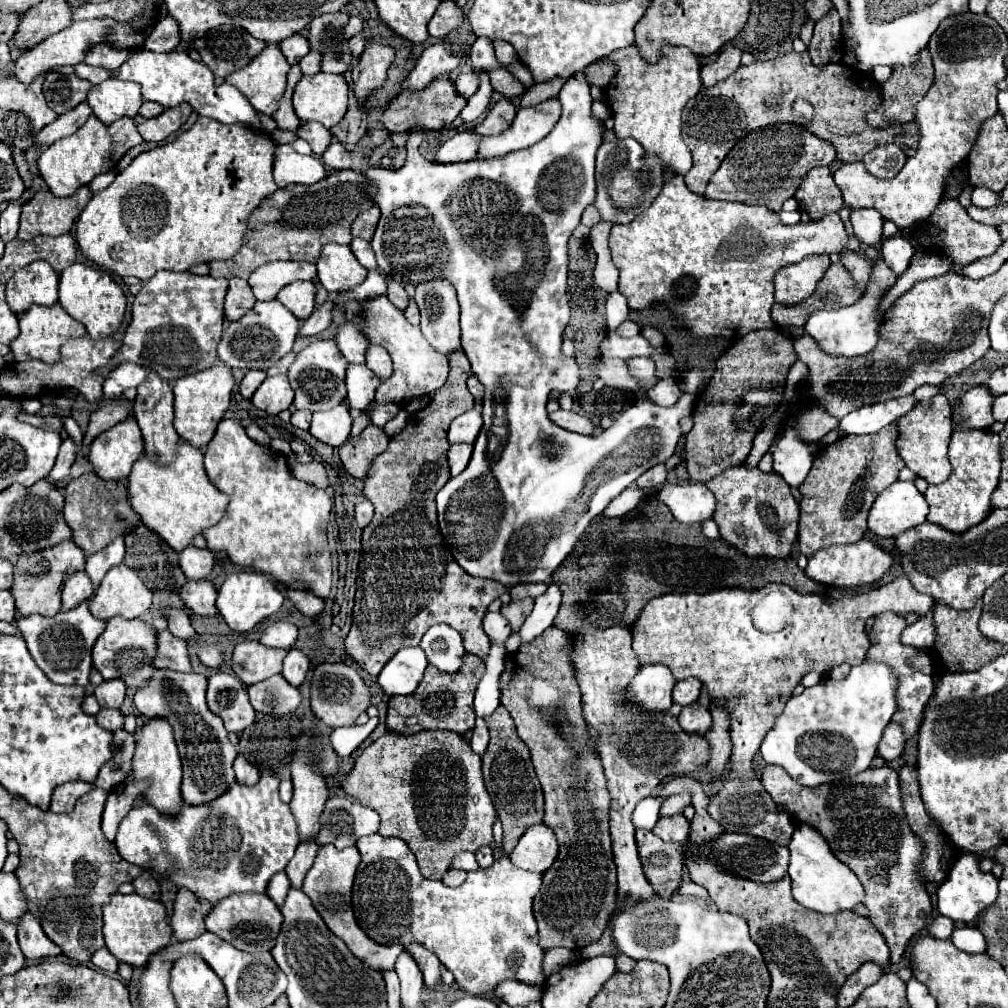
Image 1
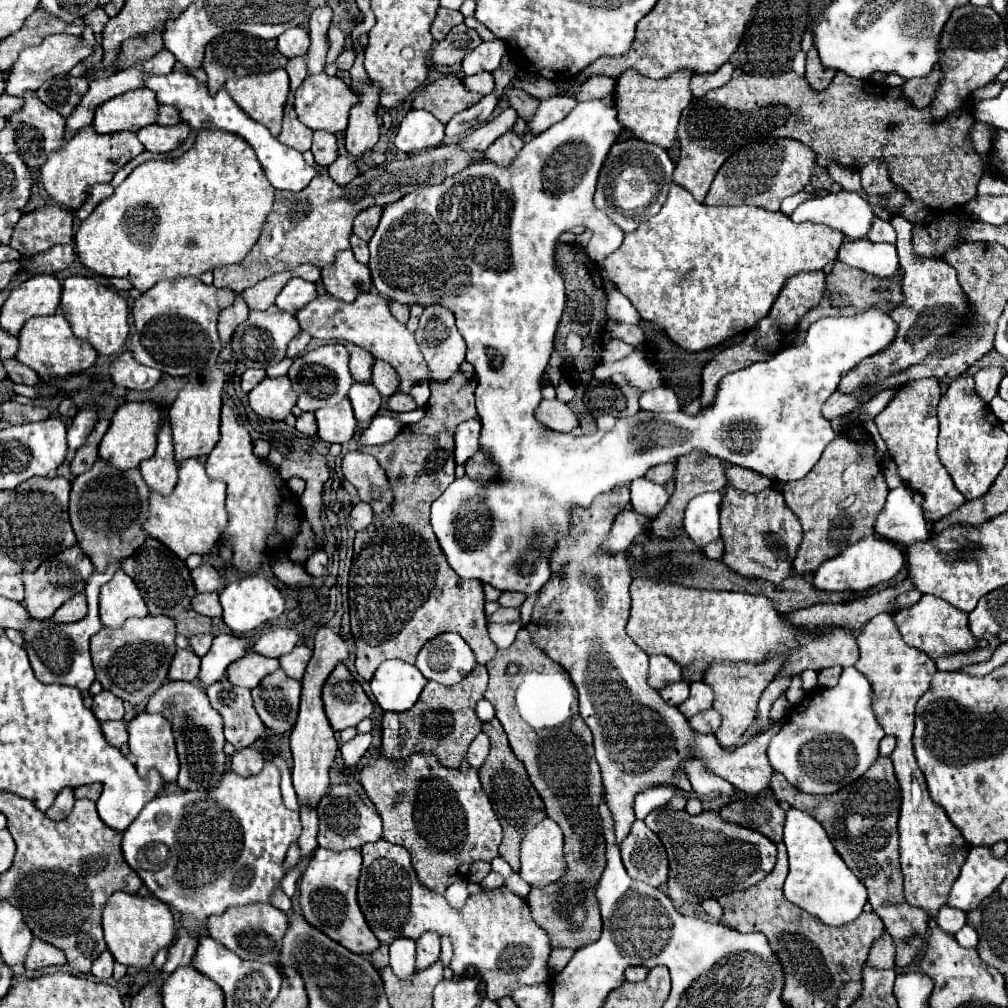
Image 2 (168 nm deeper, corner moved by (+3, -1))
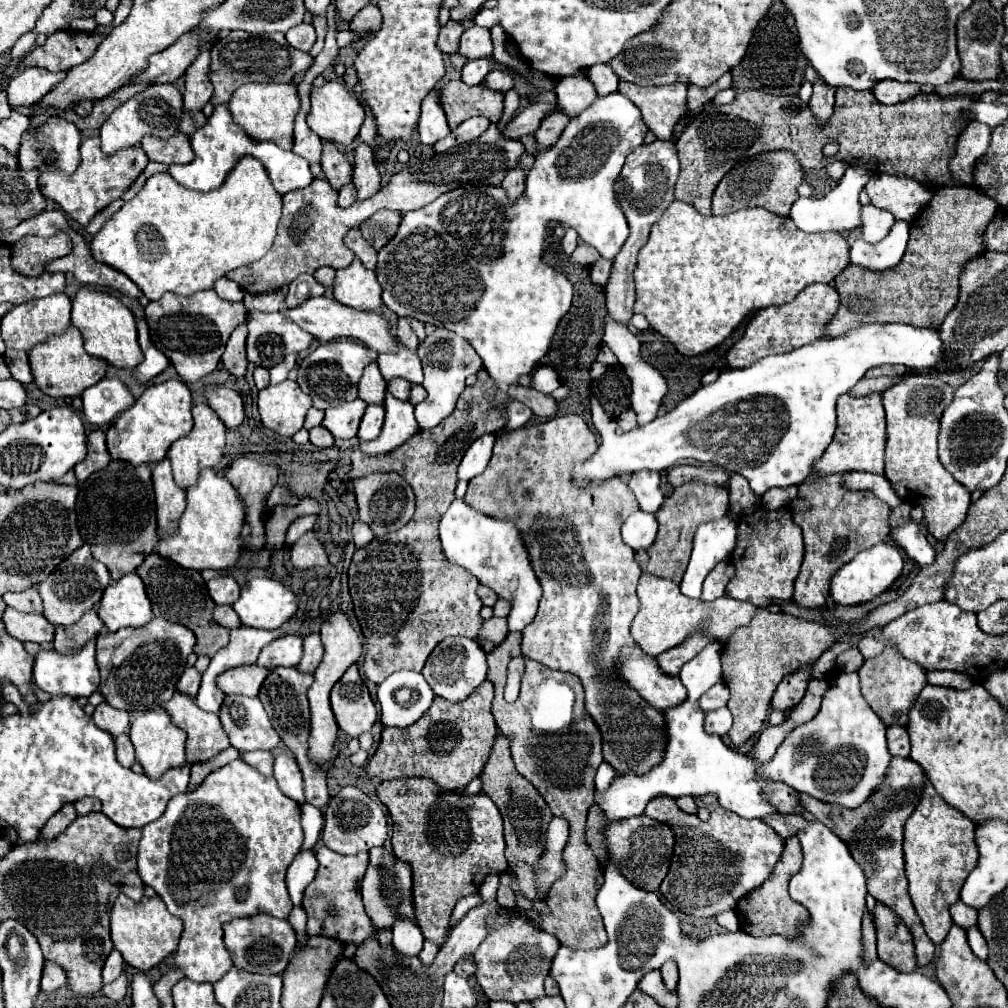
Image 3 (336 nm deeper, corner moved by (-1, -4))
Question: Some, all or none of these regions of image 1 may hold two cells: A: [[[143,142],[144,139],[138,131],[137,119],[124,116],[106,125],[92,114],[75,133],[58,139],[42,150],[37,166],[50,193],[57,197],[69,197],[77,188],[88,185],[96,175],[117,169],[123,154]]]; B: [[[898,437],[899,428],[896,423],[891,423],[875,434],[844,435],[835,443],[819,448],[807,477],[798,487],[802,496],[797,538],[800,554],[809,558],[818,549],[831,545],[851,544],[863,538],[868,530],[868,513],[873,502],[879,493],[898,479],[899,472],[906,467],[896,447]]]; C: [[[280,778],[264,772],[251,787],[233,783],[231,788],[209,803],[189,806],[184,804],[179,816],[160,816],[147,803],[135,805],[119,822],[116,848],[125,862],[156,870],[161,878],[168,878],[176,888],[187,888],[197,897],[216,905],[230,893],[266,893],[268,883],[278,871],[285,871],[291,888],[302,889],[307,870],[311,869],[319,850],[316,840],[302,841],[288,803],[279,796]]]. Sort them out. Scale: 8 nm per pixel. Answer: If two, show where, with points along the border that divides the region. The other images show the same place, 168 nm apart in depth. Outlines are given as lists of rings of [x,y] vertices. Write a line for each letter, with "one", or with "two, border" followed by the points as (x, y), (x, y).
A: one
B: one
C: two, border (300, 840), (294, 854), (284, 866), (284, 870)

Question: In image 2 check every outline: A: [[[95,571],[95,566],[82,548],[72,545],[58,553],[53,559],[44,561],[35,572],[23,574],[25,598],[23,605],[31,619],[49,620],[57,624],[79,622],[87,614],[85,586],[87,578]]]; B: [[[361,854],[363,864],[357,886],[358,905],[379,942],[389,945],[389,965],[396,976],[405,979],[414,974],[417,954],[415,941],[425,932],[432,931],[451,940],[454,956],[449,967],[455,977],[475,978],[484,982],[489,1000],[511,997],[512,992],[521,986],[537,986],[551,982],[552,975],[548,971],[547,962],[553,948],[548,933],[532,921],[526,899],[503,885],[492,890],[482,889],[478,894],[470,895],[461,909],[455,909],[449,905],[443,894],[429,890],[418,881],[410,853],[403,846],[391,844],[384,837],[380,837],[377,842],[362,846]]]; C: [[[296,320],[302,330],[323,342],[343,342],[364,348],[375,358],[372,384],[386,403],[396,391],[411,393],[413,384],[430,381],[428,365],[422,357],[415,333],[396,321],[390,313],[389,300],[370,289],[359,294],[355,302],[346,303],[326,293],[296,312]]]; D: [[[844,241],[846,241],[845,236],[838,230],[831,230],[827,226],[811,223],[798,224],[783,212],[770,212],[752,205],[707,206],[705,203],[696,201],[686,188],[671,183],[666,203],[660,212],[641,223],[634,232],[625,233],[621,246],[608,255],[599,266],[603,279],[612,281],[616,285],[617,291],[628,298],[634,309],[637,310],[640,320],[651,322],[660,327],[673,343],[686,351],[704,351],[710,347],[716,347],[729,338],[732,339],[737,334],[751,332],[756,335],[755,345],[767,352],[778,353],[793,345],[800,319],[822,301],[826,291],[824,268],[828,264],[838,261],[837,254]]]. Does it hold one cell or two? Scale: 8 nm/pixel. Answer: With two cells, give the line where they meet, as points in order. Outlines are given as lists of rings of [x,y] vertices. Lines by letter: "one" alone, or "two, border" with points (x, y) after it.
A: two, border (84, 593), (77, 593), (68, 599), (51, 618)
B: two, border (414, 941), (410, 937), (400, 935), (388, 944)
C: two, border (375, 360), (385, 361), (397, 373), (399, 377), (399, 390)
D: two, border (823, 271), (819, 269), (792, 275), (781, 288), (766, 315), (750, 331)

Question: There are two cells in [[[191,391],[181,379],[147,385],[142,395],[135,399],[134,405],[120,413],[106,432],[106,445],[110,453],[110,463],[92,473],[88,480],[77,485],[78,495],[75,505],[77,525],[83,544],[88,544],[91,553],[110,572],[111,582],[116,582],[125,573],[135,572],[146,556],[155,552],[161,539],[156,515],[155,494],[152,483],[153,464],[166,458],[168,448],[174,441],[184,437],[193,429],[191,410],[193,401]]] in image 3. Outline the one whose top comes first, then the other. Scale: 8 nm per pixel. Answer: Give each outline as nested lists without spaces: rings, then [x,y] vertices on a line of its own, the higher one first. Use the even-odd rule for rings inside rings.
[[[181,379],[147,385],[134,405],[120,413],[106,432],[106,445],[111,460],[127,461],[138,467],[155,464],[166,458],[168,448],[174,441],[193,429],[191,391]]]
[[[110,460],[110,463],[92,473],[88,480],[77,485],[78,495],[75,505],[77,525],[83,544],[88,544],[91,553],[110,572],[111,582],[116,582],[125,573],[135,572],[143,563],[146,556],[155,552],[155,547],[161,539],[156,515],[155,494],[152,483],[151,464],[143,464],[134,467],[127,461]]]

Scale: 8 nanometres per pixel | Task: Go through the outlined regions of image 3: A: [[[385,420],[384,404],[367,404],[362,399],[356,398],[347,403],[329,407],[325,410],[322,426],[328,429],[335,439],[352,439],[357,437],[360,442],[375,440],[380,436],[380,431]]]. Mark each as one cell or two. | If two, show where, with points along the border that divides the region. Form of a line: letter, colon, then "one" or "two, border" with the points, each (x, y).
A: two, border (367, 404), (359, 421), (357, 436)

